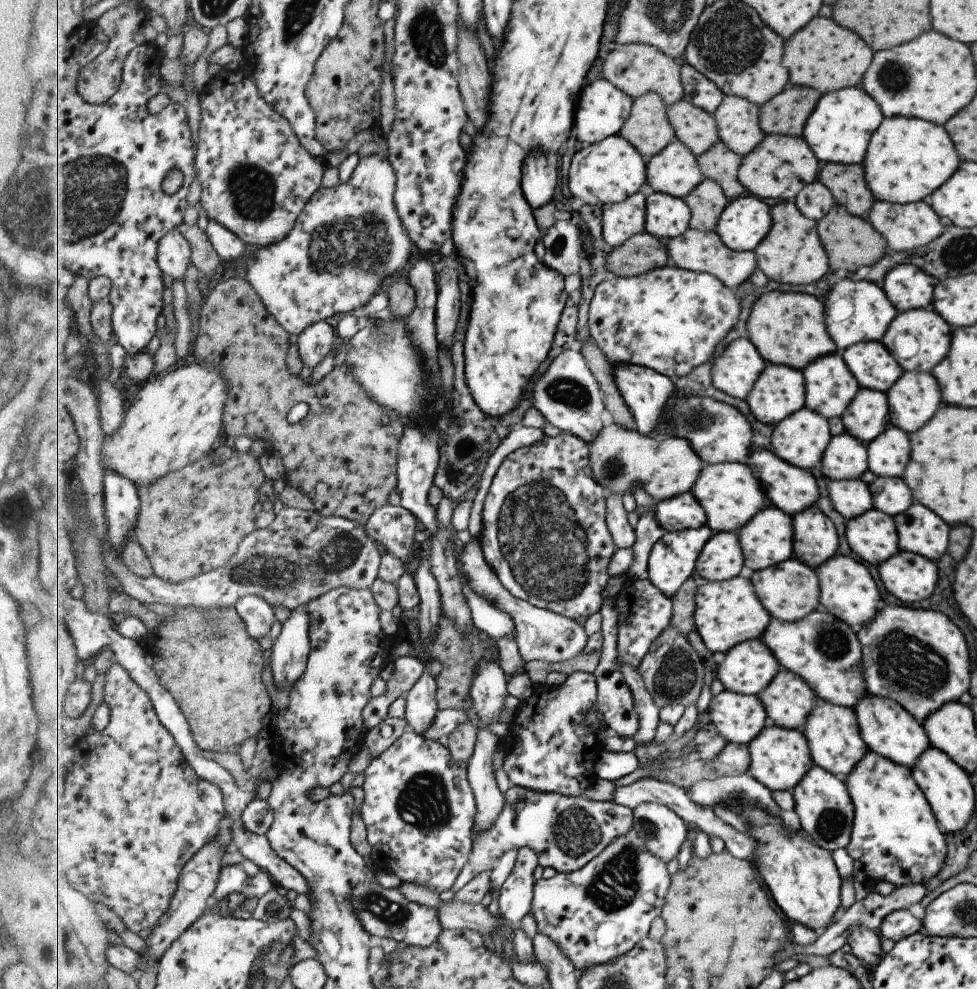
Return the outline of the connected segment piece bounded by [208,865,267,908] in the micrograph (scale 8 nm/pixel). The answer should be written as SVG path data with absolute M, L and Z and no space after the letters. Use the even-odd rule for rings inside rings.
M226 865L222 868L222 874L220 883L218 884L218 888L215 891L214 896L211 898L209 907L217 906L219 904L219 900L223 900L227 894L231 894L231 892L240 892L246 894L247 898L256 897L258 900L263 896L263 892L267 892L267 890L261 890L261 888L253 888L255 884L253 884L253 880L247 876L247 872L244 870L244 867L239 868L237 865Z

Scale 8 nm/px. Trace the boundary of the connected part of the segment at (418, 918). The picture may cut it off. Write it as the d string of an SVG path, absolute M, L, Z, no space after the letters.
M373 871L371 879L354 887L351 900L364 927L375 940L381 937L393 938L397 942L404 942L406 946L424 947L437 943L442 932L445 931L440 921L439 908L410 901L401 892L400 887L396 889L383 888L375 879Z

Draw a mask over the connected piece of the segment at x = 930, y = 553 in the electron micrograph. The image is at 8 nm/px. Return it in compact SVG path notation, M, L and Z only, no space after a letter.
M915 500L899 514L892 517L897 535L897 546L899 551L912 552L929 560L936 562L947 548L947 536L949 528L943 520L939 520L934 512L925 508Z

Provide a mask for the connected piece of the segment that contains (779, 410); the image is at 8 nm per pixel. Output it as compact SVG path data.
M769 362L751 389L746 401L753 414L762 423L777 426L794 412L800 411L806 406L806 377L802 370Z

